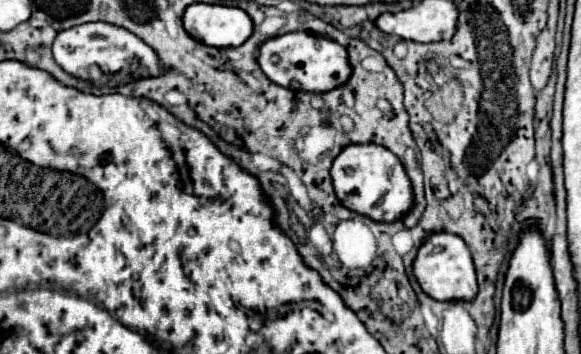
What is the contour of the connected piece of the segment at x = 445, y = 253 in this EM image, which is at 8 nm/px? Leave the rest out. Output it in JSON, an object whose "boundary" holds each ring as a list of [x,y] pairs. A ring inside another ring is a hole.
{"boundary":[[[434,233],[426,239],[414,261],[414,275],[422,291],[436,301],[472,301],[478,291],[476,271],[468,245],[452,233]]]}

